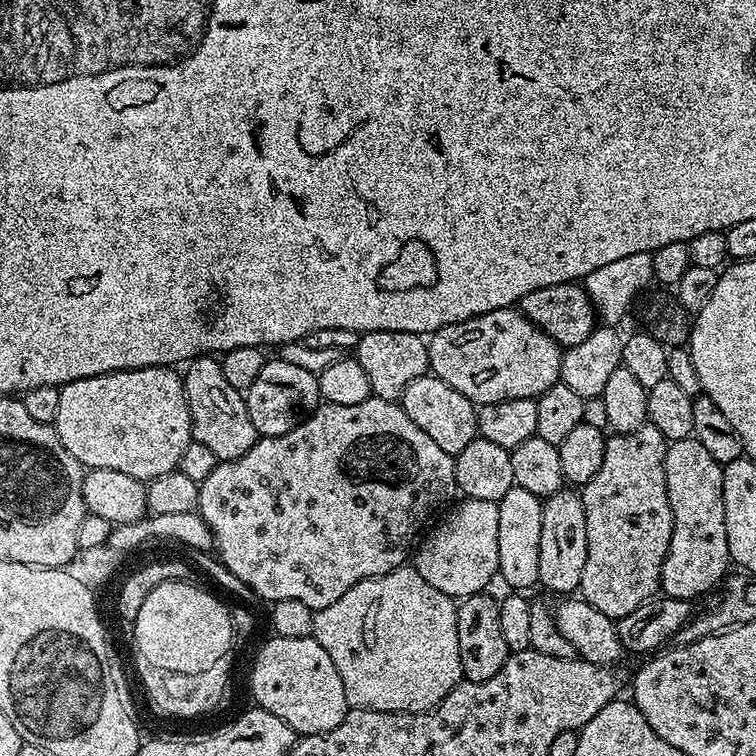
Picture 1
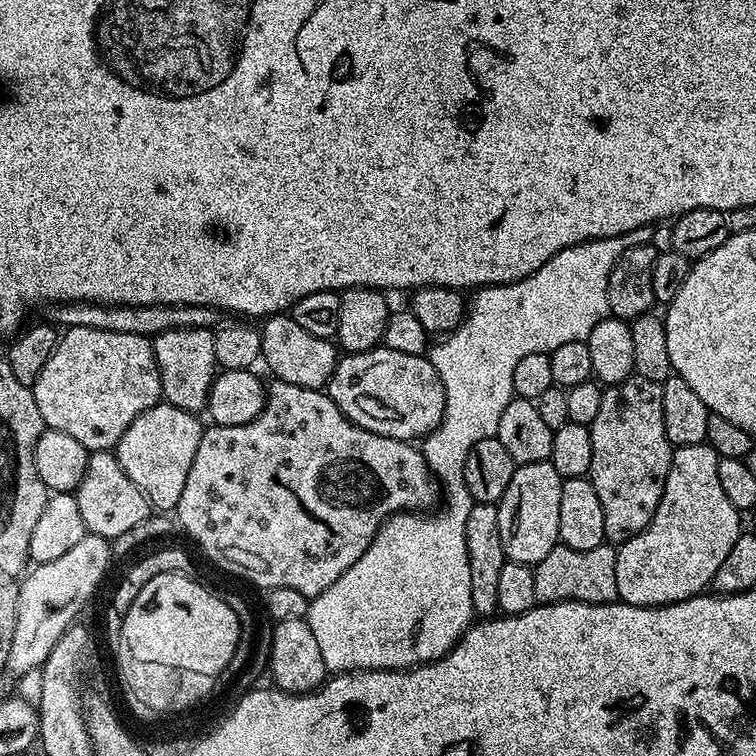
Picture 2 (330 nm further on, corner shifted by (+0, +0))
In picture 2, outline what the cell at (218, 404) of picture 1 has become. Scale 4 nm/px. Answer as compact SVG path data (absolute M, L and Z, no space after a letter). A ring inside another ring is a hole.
M179 328L166 330L152 340L156 365L160 371L160 390L163 399L197 414L208 407L208 395L216 381L218 365L214 358L214 331L212 328Z

